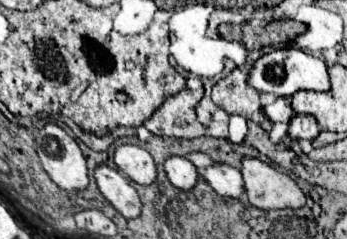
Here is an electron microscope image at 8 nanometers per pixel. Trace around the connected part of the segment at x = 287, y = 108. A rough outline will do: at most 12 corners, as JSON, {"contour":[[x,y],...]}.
{"contour":[[276,98],[262,106],[272,122],[290,122],[292,106],[288,98]]}

